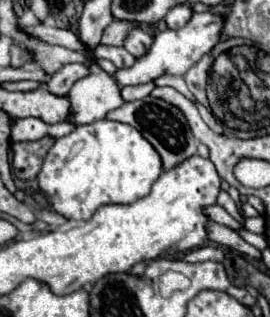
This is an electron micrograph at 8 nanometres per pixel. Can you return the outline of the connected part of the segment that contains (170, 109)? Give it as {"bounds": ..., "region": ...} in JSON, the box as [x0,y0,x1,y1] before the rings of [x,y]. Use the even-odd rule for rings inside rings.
{"bounds":[106,95,198,171],"region":[[[148,95],[144,99],[124,103],[120,109],[114,109],[112,113],[108,113],[106,119],[116,119],[120,123],[126,123],[126,125],[132,125],[134,129],[138,129],[142,133],[142,137],[158,151],[158,155],[162,157],[162,167],[166,171],[174,169],[176,165],[180,165],[188,157],[196,155],[198,141],[192,137],[192,131],[186,123],[184,115],[180,113],[180,109],[176,109],[174,105],[170,105],[162,99],[156,99],[156,97]]]}

